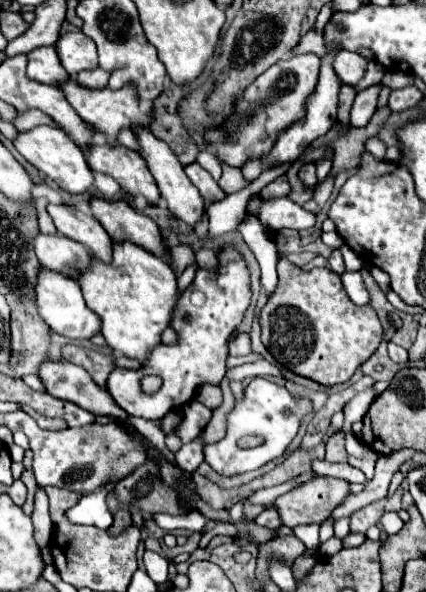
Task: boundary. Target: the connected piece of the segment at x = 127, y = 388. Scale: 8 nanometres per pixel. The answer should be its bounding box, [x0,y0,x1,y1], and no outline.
[107,244,251,420]

